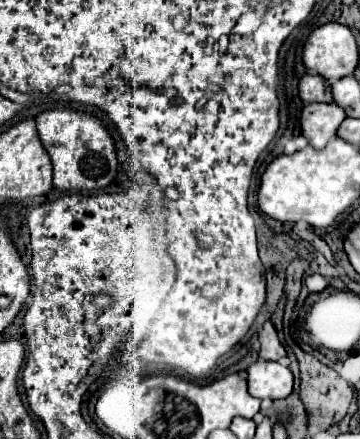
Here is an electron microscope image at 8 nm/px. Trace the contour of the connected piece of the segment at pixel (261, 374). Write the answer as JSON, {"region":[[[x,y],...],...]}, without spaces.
{"region":[[[258,360],[248,366],[248,392],[254,398],[286,398],[292,392],[292,372],[278,362]]]}

